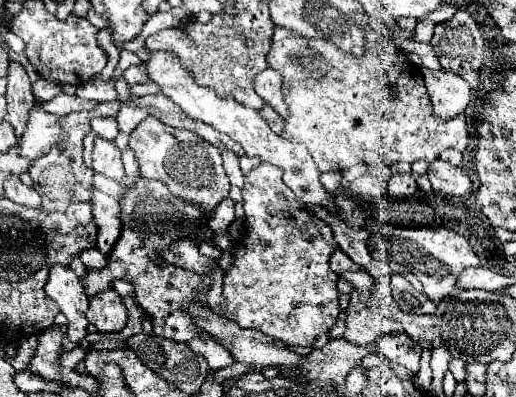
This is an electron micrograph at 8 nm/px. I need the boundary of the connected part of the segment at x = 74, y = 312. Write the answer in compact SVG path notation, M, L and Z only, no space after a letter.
M54 264L50 268L48 282L44 286L44 294L54 300L60 308L60 312L67 318L67 337L74 344L79 344L80 340L87 335L89 325L86 320L86 310L88 310L88 298L82 294L82 284L78 276L72 272L72 268L66 268L62 264Z

